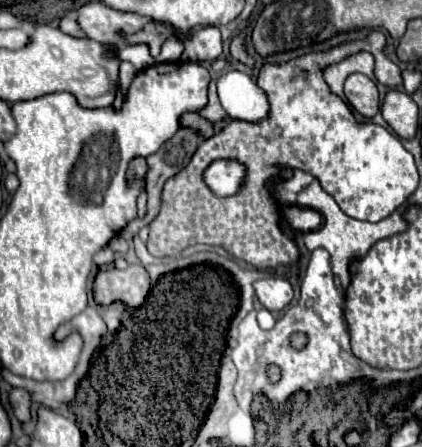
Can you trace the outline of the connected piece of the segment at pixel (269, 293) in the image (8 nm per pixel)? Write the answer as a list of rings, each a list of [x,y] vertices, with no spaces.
[[[268,276],[268,278],[256,280],[254,290],[256,290],[260,304],[264,308],[268,308],[270,312],[284,310],[290,304],[290,300],[294,298],[292,284],[286,278],[278,278],[278,276]]]

